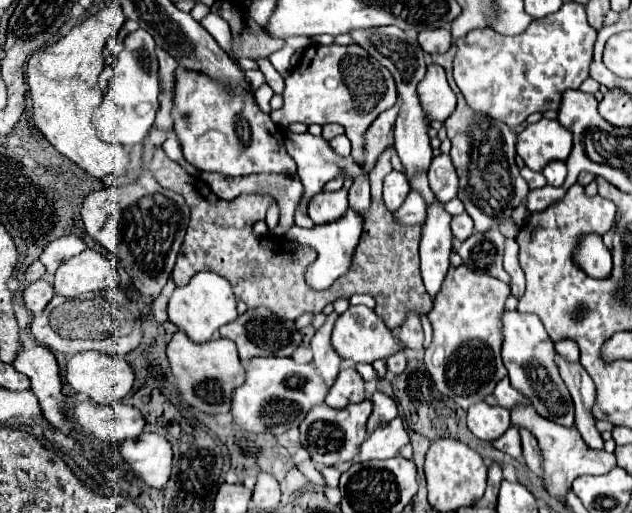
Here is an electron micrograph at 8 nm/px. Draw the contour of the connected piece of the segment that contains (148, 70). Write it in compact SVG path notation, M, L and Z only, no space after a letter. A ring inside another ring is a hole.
M145 30L131 32L125 38L123 52L117 56L117 70L113 74L111 88L103 96L101 106L95 110L93 124L97 128L97 134L105 142L119 142L125 144L127 148L143 142L159 110L159 94L161 94L161 82L159 82L159 64L155 56L155 40Z

